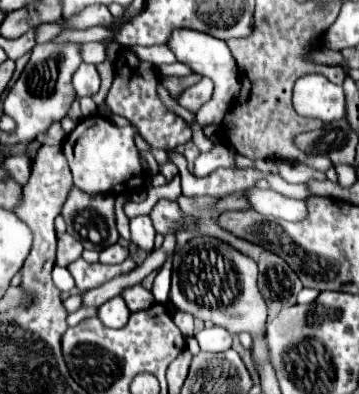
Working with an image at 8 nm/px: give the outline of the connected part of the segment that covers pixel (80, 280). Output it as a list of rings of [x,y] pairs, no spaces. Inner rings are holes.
[[[127,257],[123,263],[119,265],[103,265],[103,263],[87,263],[85,259],[77,259],[73,261],[67,269],[75,279],[75,285],[79,287],[79,291],[89,291],[93,287],[103,285],[105,281],[111,281],[113,277],[125,275],[129,273],[133,267],[137,267],[137,263]]]

